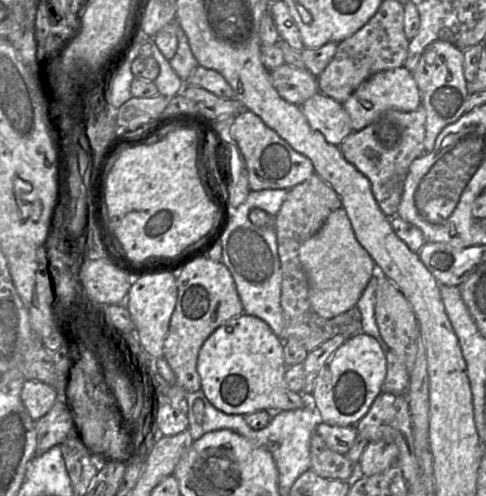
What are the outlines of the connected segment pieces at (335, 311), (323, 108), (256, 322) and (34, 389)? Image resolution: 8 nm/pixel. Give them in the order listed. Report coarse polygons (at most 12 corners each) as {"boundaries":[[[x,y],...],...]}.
{"boundaries":[[[344,208],[304,241],[313,310],[356,306],[379,267]],[[318,92],[300,105],[337,145],[353,130],[343,105]],[[243,313],[201,346],[201,390],[247,415],[304,406],[283,341]],[[26,380],[21,400],[34,421],[57,400],[56,390]]]}

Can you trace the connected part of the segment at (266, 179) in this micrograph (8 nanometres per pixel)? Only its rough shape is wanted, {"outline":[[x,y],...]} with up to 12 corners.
{"outline":[[248,109],[231,133],[250,190],[290,190],[314,173]]}

